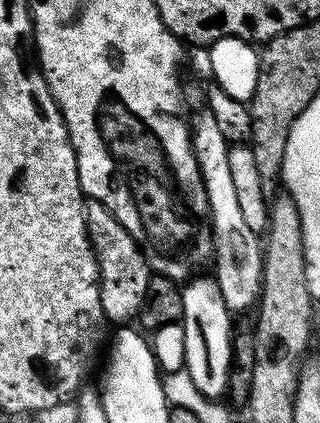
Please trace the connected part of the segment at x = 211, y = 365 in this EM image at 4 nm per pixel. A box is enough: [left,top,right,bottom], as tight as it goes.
[181,278,233,401]

